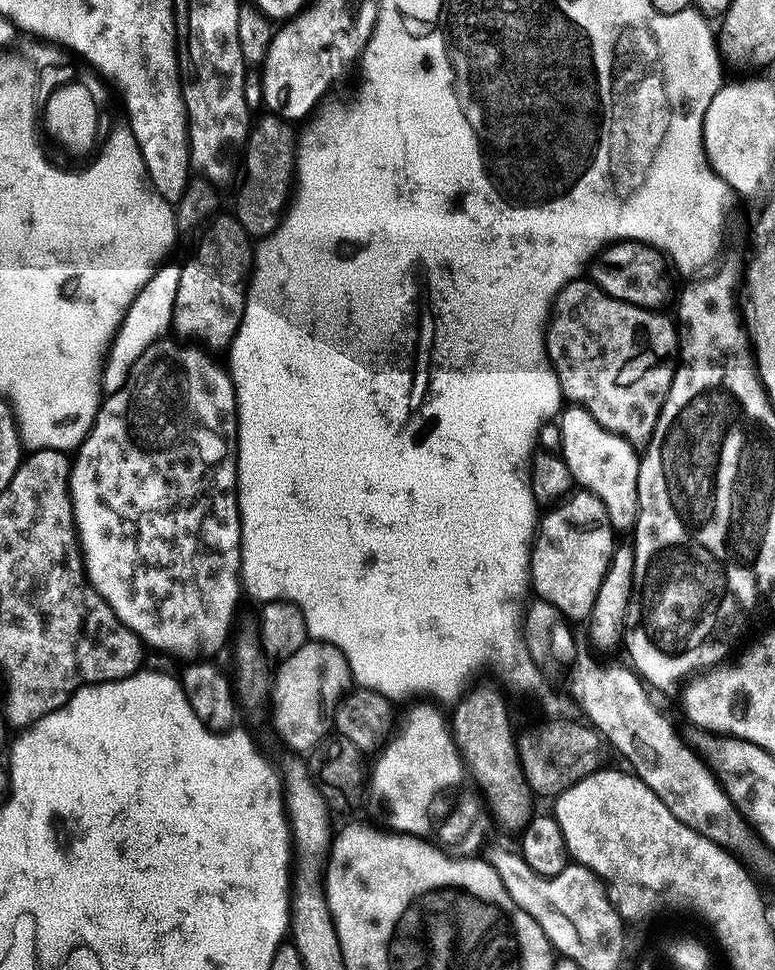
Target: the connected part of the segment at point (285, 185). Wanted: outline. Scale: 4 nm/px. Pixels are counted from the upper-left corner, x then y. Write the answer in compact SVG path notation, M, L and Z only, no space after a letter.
M264 114L261 120L259 117L253 123L248 133L248 143L242 149L242 168L248 173L244 176L244 189L240 192L234 215L249 237L268 236L280 224L280 217L294 184L298 132L292 128L295 127L282 117Z

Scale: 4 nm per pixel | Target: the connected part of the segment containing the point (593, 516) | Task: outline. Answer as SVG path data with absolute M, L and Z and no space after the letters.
M583 490L573 491L571 495L569 495L563 502L549 507L545 512L548 513L546 513L545 516L543 513L543 515L539 517L536 535L532 542L532 571L530 573L531 591L535 593L539 599L546 601L546 603L549 603L550 606L556 607L564 617L565 621L587 621L590 610L594 610L594 598L598 598L598 586L602 586L602 578L606 578L606 574L608 573L608 567L612 561L612 552L616 547L618 547L617 540L615 541L612 538L612 536L614 537L614 529L612 527L612 523L610 522L610 518L606 514L606 508L602 506L600 499L597 498L594 493L586 492Z

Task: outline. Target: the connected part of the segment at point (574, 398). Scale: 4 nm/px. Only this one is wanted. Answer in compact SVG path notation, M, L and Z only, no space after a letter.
M577 278L556 295L546 329L548 359L560 383L565 401L583 406L606 430L618 434L631 448L647 448L672 385L678 363L678 328L664 317L665 313L639 308L606 294L588 278Z

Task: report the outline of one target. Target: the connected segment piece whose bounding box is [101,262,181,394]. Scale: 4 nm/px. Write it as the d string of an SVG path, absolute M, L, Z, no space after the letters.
M170 262L161 265L151 276L150 282L135 296L134 302L129 306L119 330L112 340L105 359L104 375L101 377L101 389L105 393L117 392L128 380L128 372L131 370L132 364L171 329L174 299L177 298L180 278L181 267L178 264L174 265Z

